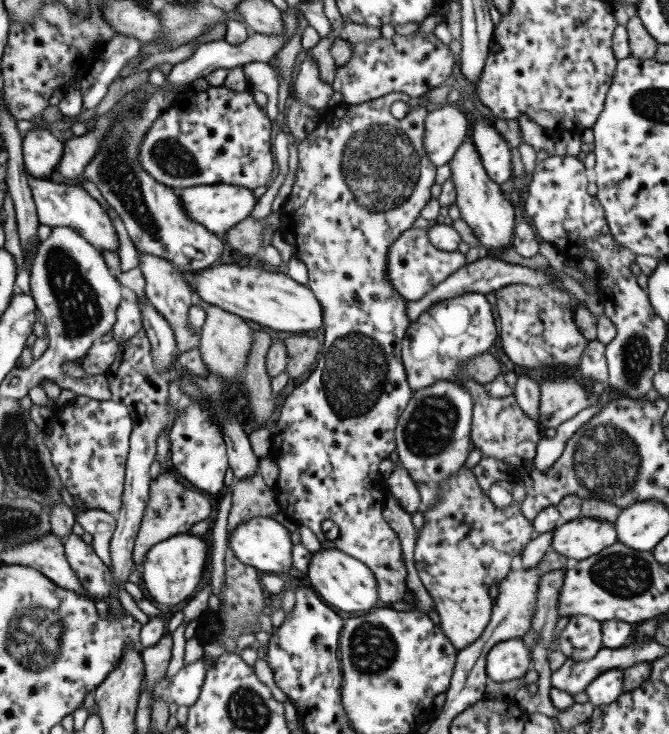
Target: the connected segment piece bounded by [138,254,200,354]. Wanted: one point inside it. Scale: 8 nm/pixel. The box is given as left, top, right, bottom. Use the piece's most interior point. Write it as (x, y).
(167, 289)

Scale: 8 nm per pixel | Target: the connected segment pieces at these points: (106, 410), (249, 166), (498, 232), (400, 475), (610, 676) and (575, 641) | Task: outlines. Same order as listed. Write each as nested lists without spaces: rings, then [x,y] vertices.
[[[76,394],[72,401],[53,412],[43,432],[51,461],[74,499],[80,499],[87,510],[102,510],[116,516],[122,502],[132,432],[132,417],[127,406],[111,398],[94,400],[90,394]]]
[[[223,84],[220,86],[207,85],[207,87],[204,86],[200,91],[196,91],[191,87],[176,93],[176,95],[177,97],[173,103],[155,120],[151,129],[145,134],[145,139],[142,141],[139,150],[139,159],[142,168],[146,172],[149,172],[153,179],[175,190],[202,185],[234,185],[251,189],[258,188],[258,186],[265,186],[266,182],[272,178],[272,172],[274,172],[274,156],[272,155],[272,144],[270,143],[270,140],[272,140],[272,127],[270,118],[265,110],[261,106],[258,106],[253,94],[250,91],[237,92],[230,90],[230,88]]]
[[[463,141],[448,165],[457,190],[455,204],[460,209],[461,219],[472,228],[478,242],[488,251],[500,251],[508,245],[512,246],[516,225],[514,206],[504,195],[500,185],[487,175],[473,141]]]
[[[393,457],[394,470],[388,477],[387,485],[394,498],[404,507],[404,510],[411,516],[419,511],[421,494],[408,471],[401,463]]]
[[[610,669],[598,675],[586,688],[589,701],[596,707],[610,704],[623,692],[623,669]]]
[[[591,616],[570,617],[558,644],[560,652],[575,661],[594,658],[602,647],[601,622]]]

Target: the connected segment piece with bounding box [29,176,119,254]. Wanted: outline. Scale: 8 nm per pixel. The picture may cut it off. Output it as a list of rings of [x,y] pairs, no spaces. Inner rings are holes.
[[[30,176],[29,183],[36,203],[38,220],[46,226],[69,226],[102,254],[102,251],[119,251],[118,236],[108,213],[82,186],[59,184]]]

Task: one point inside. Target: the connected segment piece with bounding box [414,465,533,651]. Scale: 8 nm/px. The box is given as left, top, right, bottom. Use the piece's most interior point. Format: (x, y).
(466, 545)

